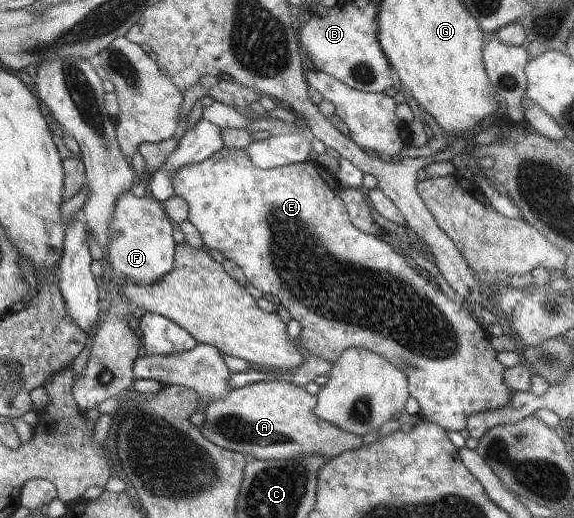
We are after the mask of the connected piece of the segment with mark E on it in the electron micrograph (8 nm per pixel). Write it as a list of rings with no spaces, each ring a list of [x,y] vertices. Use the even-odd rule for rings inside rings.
[[[223,148],[221,151],[212,154],[208,159],[204,159],[204,161],[180,166],[180,169],[174,173],[174,177],[170,179],[170,184],[174,195],[186,201],[188,207],[187,221],[198,230],[203,246],[219,255],[221,259],[236,263],[247,282],[254,289],[262,294],[272,293],[278,299],[279,305],[288,312],[289,318],[298,323],[300,330],[296,337],[296,344],[305,356],[309,354],[318,355],[318,357],[326,359],[333,365],[341,356],[341,353],[351,347],[361,347],[362,349],[369,349],[372,353],[377,353],[380,357],[384,357],[390,365],[405,372],[410,397],[414,397],[419,405],[419,417],[423,421],[442,426],[444,430],[460,431],[460,429],[465,428],[465,419],[471,413],[505,406],[509,402],[509,395],[513,391],[506,388],[502,383],[501,377],[504,367],[494,359],[496,353],[492,351],[492,345],[488,343],[488,335],[486,335],[486,341],[484,341],[484,331],[470,319],[468,312],[464,311],[466,303],[460,307],[459,303],[446,299],[440,293],[440,287],[436,283],[432,285],[430,281],[420,277],[412,267],[408,267],[404,263],[402,255],[394,253],[394,249],[390,245],[376,239],[376,236],[372,236],[372,234],[364,235],[364,232],[360,233],[356,227],[352,227],[350,221],[348,221],[346,209],[344,209],[344,205],[338,197],[340,187],[334,181],[334,175],[330,179],[332,187],[330,187],[328,181],[324,181],[324,177],[328,177],[328,173],[322,167],[316,167],[316,163],[312,161],[294,163],[273,169],[258,169],[258,166],[255,166],[246,155],[245,150]]]

